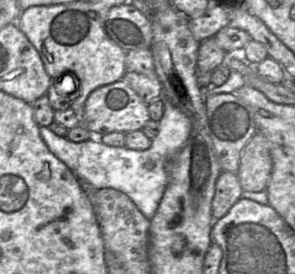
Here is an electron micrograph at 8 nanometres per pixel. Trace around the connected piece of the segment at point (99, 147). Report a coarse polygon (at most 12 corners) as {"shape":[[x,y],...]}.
{"shape":[[164,97],[146,150],[72,142],[40,126],[48,149],[95,189],[126,194],[152,219],[168,162],[191,120]]}

